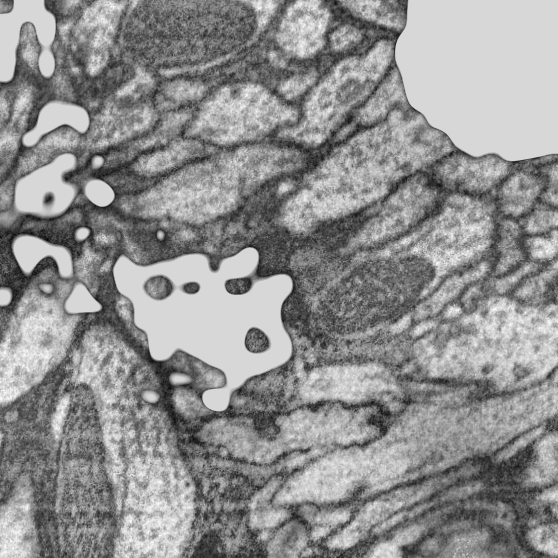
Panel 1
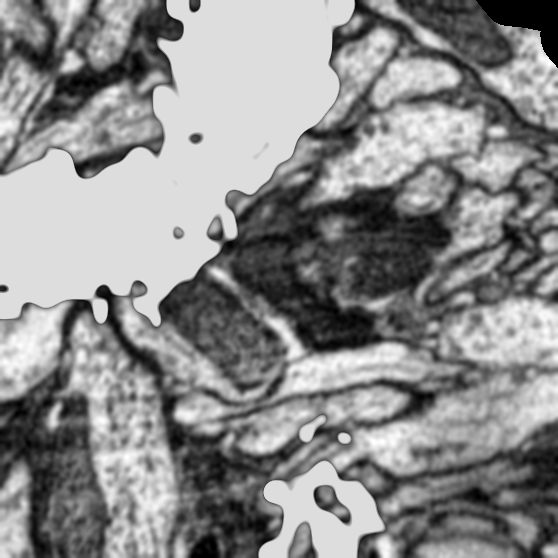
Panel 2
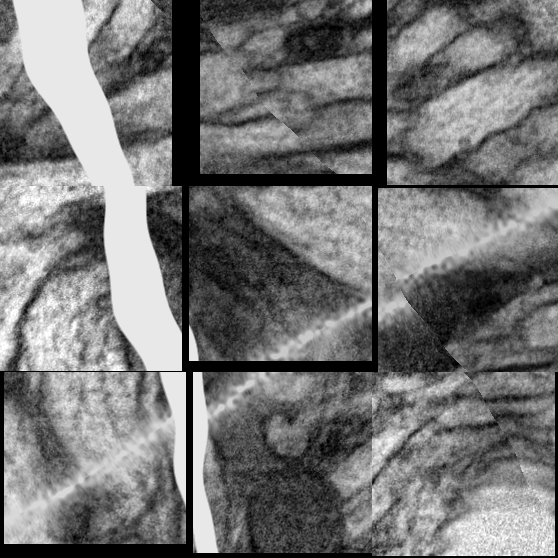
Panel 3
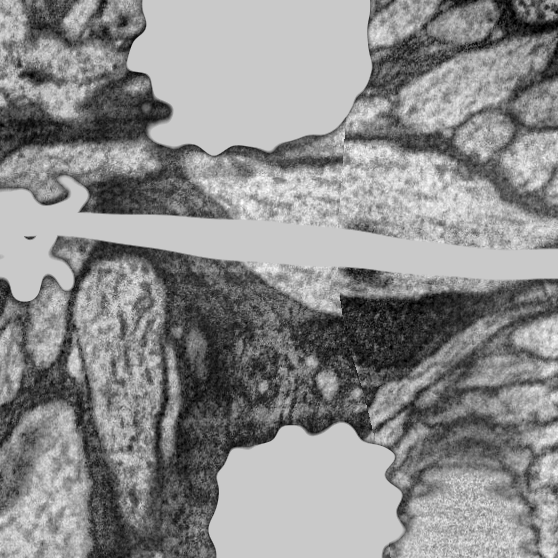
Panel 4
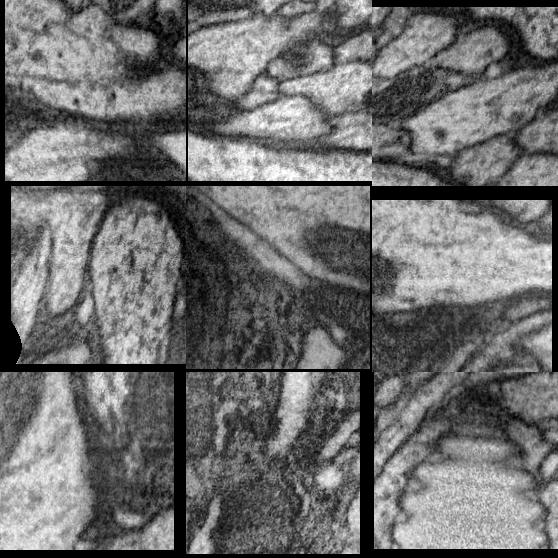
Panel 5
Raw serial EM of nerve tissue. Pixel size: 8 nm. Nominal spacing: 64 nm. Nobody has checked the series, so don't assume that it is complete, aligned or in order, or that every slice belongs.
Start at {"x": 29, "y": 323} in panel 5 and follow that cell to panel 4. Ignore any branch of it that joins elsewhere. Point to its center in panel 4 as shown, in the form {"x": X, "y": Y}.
{"x": 9, "y": 352}

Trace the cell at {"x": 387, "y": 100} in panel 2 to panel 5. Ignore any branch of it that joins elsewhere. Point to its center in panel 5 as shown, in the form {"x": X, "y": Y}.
{"x": 473, "y": 55}

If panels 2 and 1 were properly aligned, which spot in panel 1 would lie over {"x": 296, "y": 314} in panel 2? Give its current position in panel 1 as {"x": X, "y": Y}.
{"x": 297, "y": 324}

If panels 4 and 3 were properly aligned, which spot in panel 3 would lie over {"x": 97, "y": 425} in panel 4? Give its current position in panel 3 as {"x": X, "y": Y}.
{"x": 59, "y": 408}

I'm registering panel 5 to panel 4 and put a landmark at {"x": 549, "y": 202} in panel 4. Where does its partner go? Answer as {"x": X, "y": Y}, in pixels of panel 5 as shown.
{"x": 532, "y": 238}

